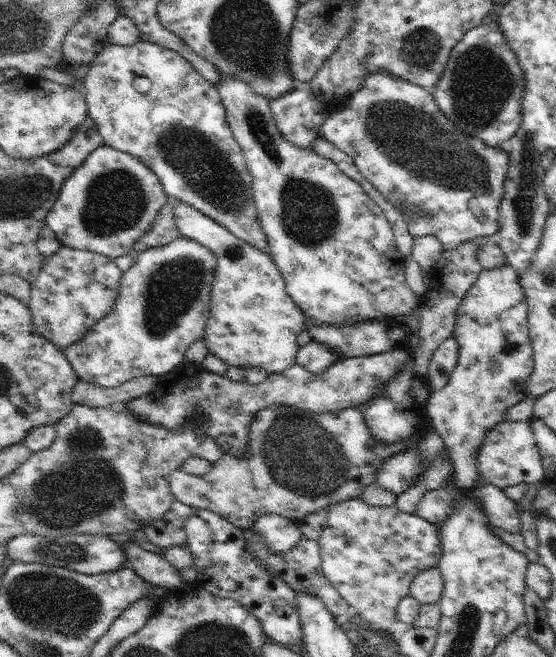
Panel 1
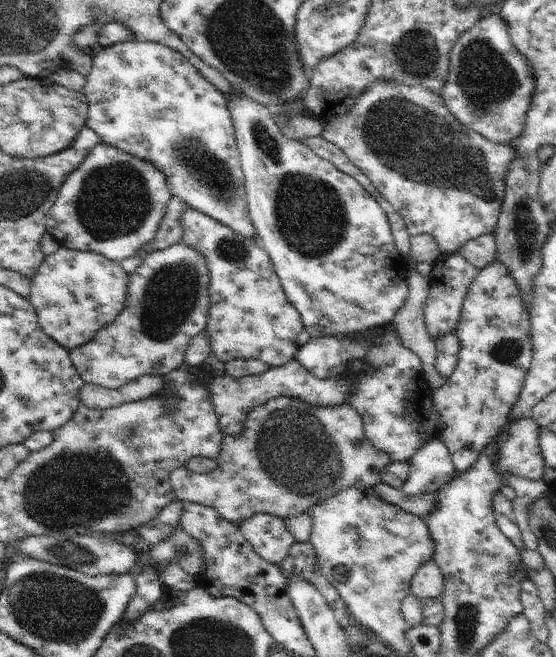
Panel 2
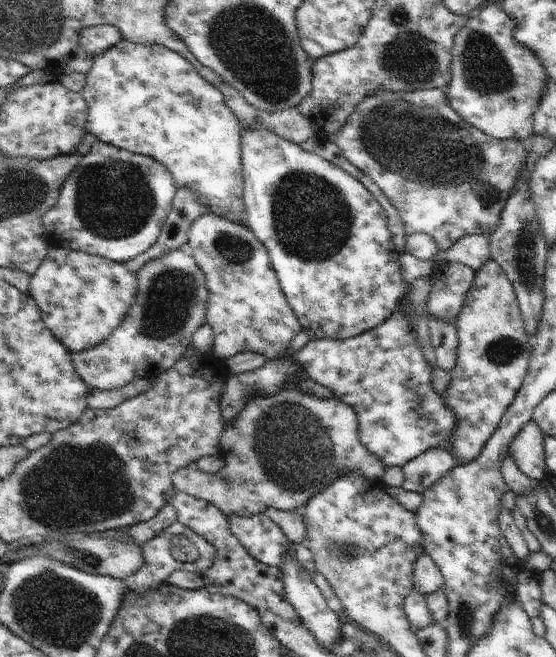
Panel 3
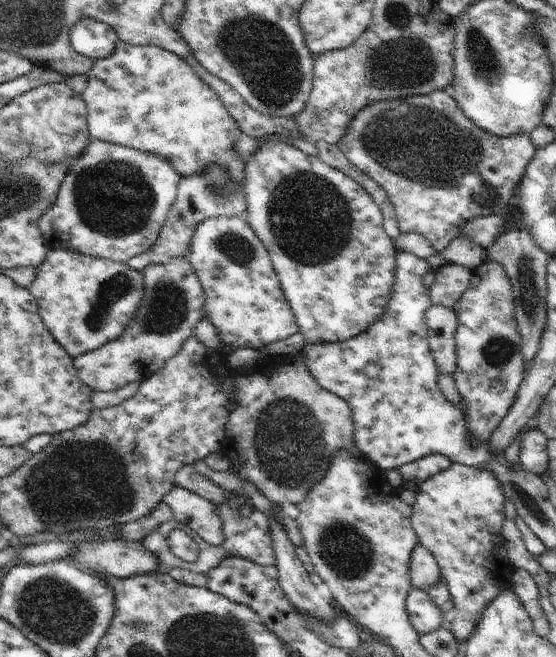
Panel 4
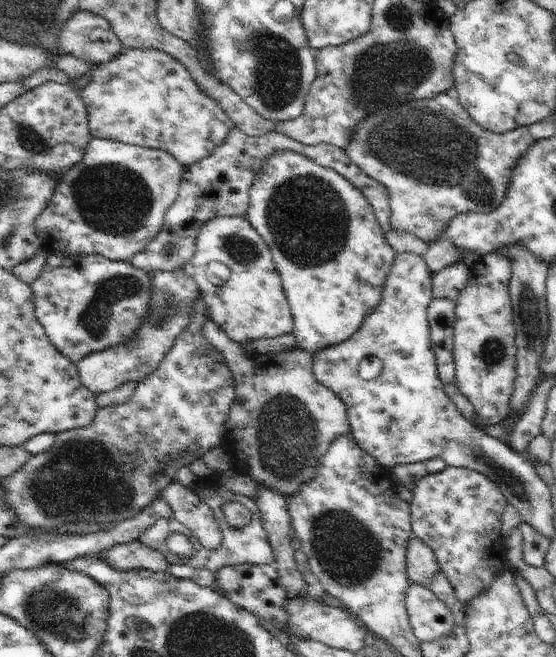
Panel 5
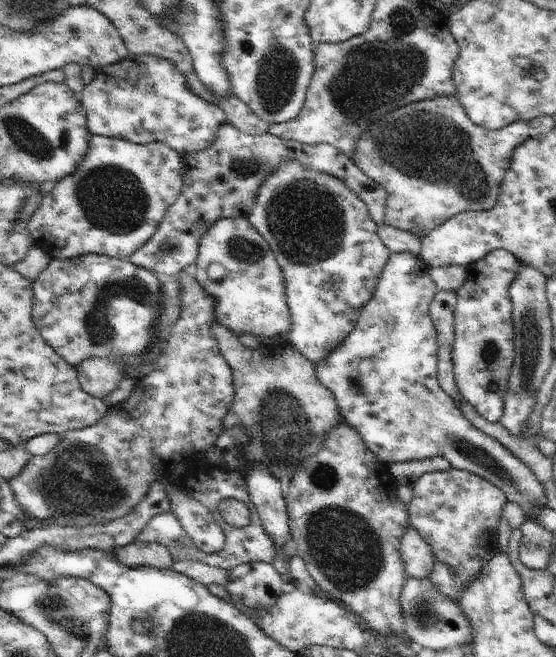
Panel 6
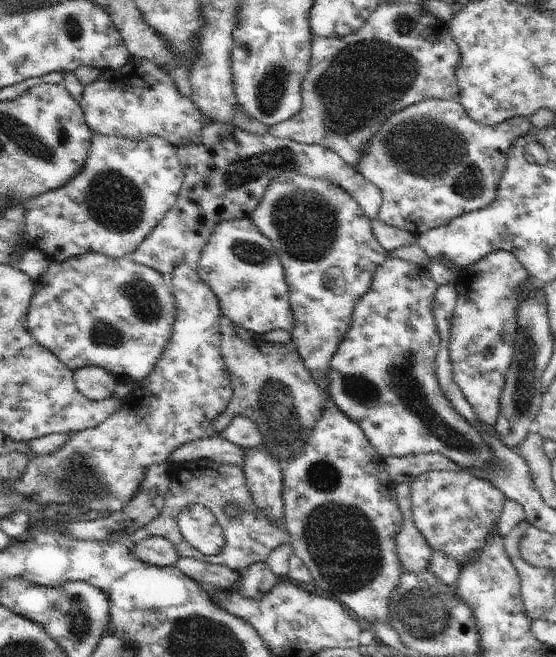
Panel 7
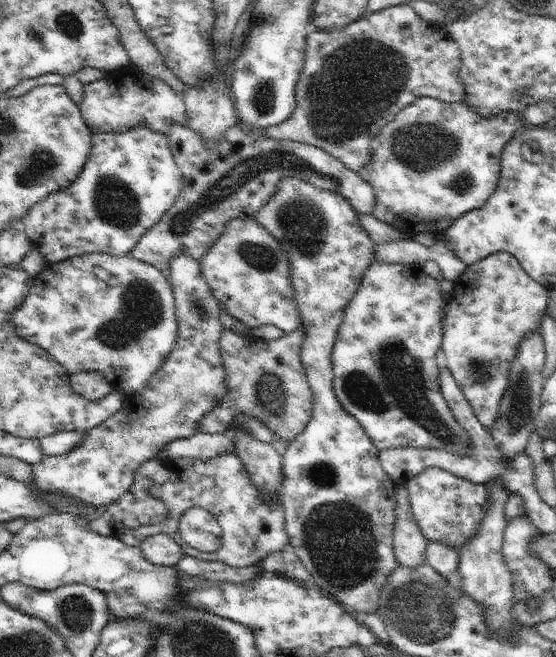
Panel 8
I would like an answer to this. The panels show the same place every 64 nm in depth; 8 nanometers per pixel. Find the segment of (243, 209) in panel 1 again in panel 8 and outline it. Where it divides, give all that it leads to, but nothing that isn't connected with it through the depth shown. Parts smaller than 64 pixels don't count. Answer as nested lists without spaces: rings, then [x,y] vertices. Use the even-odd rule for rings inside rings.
[[[132,64],[105,73],[100,80],[87,84],[79,107],[84,122],[94,133],[125,133],[143,125],[153,133],[168,136],[171,125],[179,124],[187,128],[189,118],[182,95],[170,88],[165,80],[153,79]]]

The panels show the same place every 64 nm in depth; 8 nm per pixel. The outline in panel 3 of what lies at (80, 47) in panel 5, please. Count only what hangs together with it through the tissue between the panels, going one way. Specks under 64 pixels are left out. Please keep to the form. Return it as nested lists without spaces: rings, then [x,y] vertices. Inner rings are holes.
[[[116,25],[84,27],[79,33],[80,46],[93,58],[116,46],[123,39],[122,31]]]

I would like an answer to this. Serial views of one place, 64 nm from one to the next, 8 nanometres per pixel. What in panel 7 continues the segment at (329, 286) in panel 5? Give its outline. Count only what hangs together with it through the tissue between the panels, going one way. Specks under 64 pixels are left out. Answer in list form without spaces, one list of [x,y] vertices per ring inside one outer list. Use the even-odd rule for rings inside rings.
[[[294,171],[275,176],[249,217],[275,246],[283,264],[289,288],[289,303],[295,320],[294,328],[290,332],[291,338],[313,379],[327,394],[325,376],[330,359],[341,340],[345,340],[353,321],[353,310],[368,292],[373,273],[387,258],[387,250],[373,235],[371,218],[352,196],[328,180],[302,176]]]

